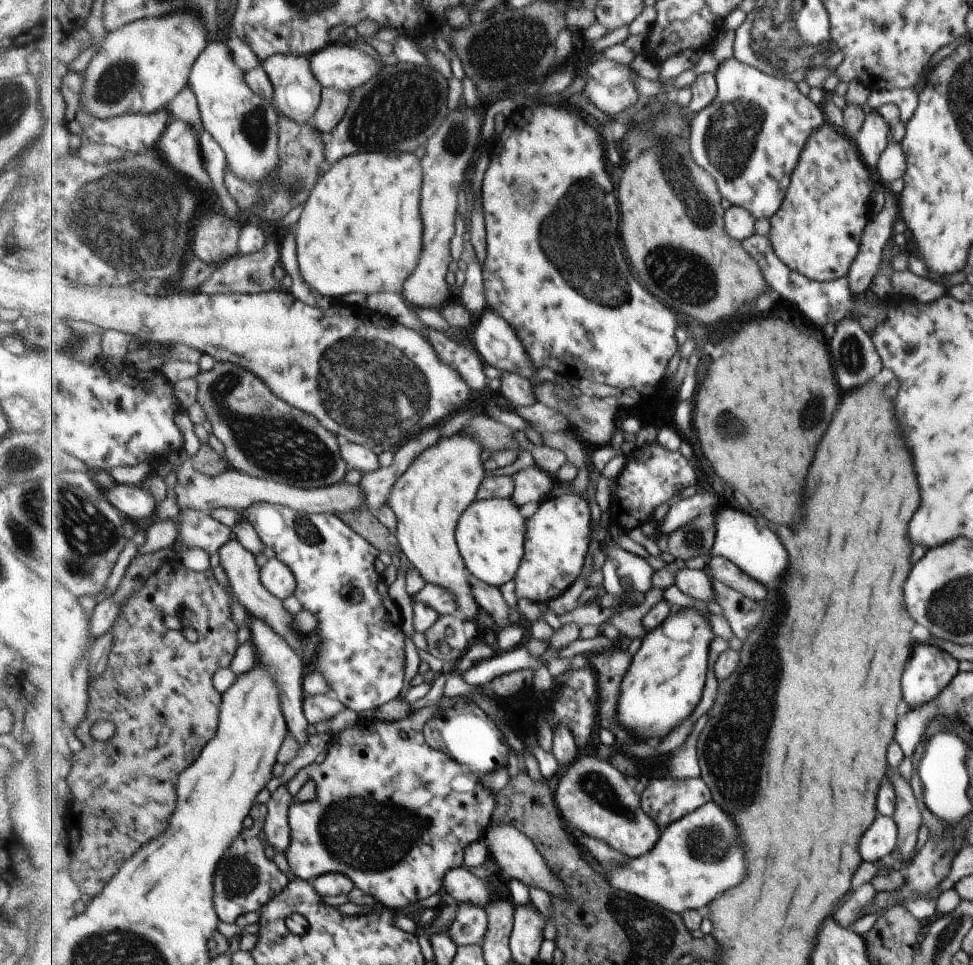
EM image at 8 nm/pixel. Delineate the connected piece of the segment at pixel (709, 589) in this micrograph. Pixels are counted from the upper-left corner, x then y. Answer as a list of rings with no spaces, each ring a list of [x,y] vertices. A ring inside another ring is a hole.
[[[685,568],[676,574],[674,584],[687,596],[701,602],[715,601],[713,579],[703,569]]]

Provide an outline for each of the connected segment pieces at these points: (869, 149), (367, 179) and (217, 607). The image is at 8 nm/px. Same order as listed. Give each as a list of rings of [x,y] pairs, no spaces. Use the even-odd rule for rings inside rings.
[[[877,111],[864,115],[860,129],[855,134],[857,150],[861,152],[861,162],[875,169],[877,158],[887,146],[887,131],[890,123]]]
[[[363,152],[346,156],[338,160],[334,165],[327,169],[324,175],[317,181],[313,194],[307,202],[307,206],[303,207],[297,225],[293,228],[294,238],[297,246],[297,262],[300,274],[307,284],[317,290],[319,294],[328,296],[331,299],[339,296],[347,296],[353,292],[361,292],[361,294],[379,294],[379,293],[397,293],[402,294],[405,288],[405,282],[409,280],[409,276],[417,270],[419,260],[424,253],[424,234],[425,222],[421,216],[421,197],[425,172],[421,161],[413,153],[395,152],[395,154],[385,154],[385,152]]]
[[[178,557],[167,560],[163,566],[154,573],[149,574],[144,578],[141,590],[121,608],[121,614],[117,617],[113,624],[113,646],[111,654],[109,655],[109,666],[107,670],[97,678],[97,680],[90,680],[87,675],[87,670],[84,671],[77,679],[74,686],[82,689],[82,704],[77,708],[77,715],[74,717],[73,722],[70,723],[68,731],[63,735],[58,743],[64,744],[65,752],[62,755],[49,755],[49,762],[45,770],[45,784],[54,792],[61,793],[66,798],[66,805],[69,808],[67,818],[61,827],[61,840],[57,842],[50,842],[50,850],[53,858],[53,873],[61,880],[66,887],[68,895],[75,896],[80,901],[89,900],[95,897],[99,892],[103,892],[107,882],[113,880],[113,876],[123,868],[125,862],[129,862],[135,852],[139,852],[145,844],[149,844],[151,840],[159,838],[167,826],[171,816],[177,812],[177,796],[176,784],[182,772],[185,772],[193,762],[197,762],[197,758],[201,756],[205,746],[209,744],[217,736],[217,727],[219,724],[219,717],[221,712],[221,704],[223,704],[223,693],[219,692],[213,684],[213,676],[217,674],[217,670],[223,667],[230,667],[235,660],[238,648],[241,646],[238,636],[238,627],[233,622],[231,617],[231,604],[235,603],[236,598],[229,591],[229,588],[223,588],[217,584],[213,571],[210,569],[207,572],[193,572],[189,570]],[[170,613],[171,616],[177,616],[181,621],[181,628],[169,629],[165,626],[163,618]],[[187,628],[193,628],[199,632],[200,638],[196,642],[189,642],[185,638]],[[107,719],[116,729],[115,734],[105,742],[101,742],[101,738],[97,738],[97,734],[93,734],[93,724],[97,720]]]

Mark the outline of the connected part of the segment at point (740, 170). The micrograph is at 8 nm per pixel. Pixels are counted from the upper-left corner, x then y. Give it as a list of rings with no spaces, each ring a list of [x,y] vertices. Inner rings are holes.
[[[734,56],[717,67],[716,77],[718,95],[715,102],[698,112],[691,122],[690,150],[697,158],[697,164],[716,178],[722,197],[731,205],[749,210],[757,219],[770,219],[779,212],[788,194],[792,174],[808,146],[809,136],[823,124],[823,114],[809,100],[809,95],[801,94],[793,80],[765,74]]]

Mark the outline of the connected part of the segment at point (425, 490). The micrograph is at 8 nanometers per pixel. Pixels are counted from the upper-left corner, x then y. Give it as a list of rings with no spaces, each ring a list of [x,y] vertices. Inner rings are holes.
[[[461,431],[436,444],[437,446],[427,448],[419,458],[416,458],[407,472],[404,472],[403,476],[397,480],[387,504],[397,513],[399,522],[397,536],[404,554],[409,560],[409,565],[419,570],[419,574],[423,576],[425,582],[437,584],[437,586],[453,592],[457,606],[459,606],[459,616],[478,627],[480,605],[471,592],[468,566],[464,562],[457,542],[457,525],[460,524],[465,510],[480,496],[479,489],[487,475],[487,462],[481,462],[481,444],[477,440],[473,440],[473,436],[469,436],[469,434],[463,436]]]

